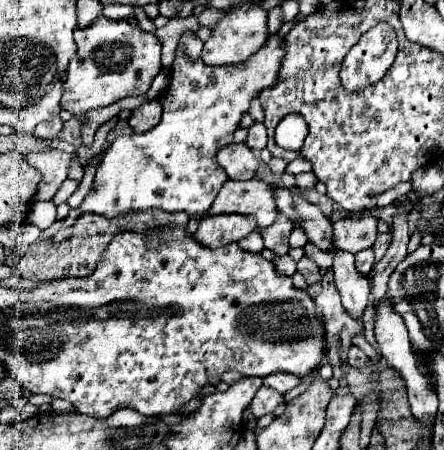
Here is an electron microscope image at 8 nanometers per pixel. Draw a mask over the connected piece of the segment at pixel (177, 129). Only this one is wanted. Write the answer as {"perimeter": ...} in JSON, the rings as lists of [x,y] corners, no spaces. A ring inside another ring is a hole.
{"perimeter":[[[271,35],[265,47],[257,51],[257,55],[249,57],[245,63],[233,65],[233,67],[209,67],[201,59],[187,57],[181,49],[177,49],[173,67],[171,67],[171,93],[167,93],[161,99],[163,117],[157,127],[153,127],[147,133],[133,133],[117,137],[107,151],[103,153],[105,159],[101,159],[93,189],[87,193],[83,203],[79,205],[79,215],[83,213],[97,213],[105,215],[107,219],[113,219],[121,213],[129,211],[145,211],[145,209],[161,209],[167,213],[185,211],[189,217],[205,217],[221,189],[221,185],[229,179],[225,171],[215,161],[217,151],[229,143],[233,143],[233,133],[239,127],[241,117],[249,111],[251,99],[259,95],[263,89],[273,87],[279,77],[279,69],[285,57],[283,49],[283,37]]]}

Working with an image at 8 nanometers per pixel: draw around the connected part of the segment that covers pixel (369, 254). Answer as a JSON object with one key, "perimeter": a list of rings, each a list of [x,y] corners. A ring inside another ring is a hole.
{"perimeter":[[[363,249],[359,253],[355,253],[355,263],[357,263],[357,269],[367,275],[373,267],[373,261],[375,261],[375,251],[373,249]]]}

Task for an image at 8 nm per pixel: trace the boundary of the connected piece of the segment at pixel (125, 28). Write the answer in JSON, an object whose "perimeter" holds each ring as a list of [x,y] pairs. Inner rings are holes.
{"perimeter":[[[97,17],[89,27],[75,27],[75,43],[77,43],[77,53],[69,63],[67,71],[67,81],[65,81],[65,93],[61,97],[61,107],[71,111],[73,115],[83,115],[93,109],[107,107],[123,97],[133,97],[133,95],[145,95],[161,71],[161,43],[153,33],[147,33],[139,29],[137,25],[131,25],[127,19],[107,19],[107,17]]]}

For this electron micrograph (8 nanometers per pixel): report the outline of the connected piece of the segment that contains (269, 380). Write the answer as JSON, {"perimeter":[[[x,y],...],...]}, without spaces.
{"perimeter":[[[277,371],[277,373],[271,373],[267,377],[263,377],[263,385],[265,387],[271,387],[275,391],[281,391],[281,393],[287,393],[289,389],[297,387],[299,385],[299,377],[291,375],[291,373],[283,373],[283,371]]]}

